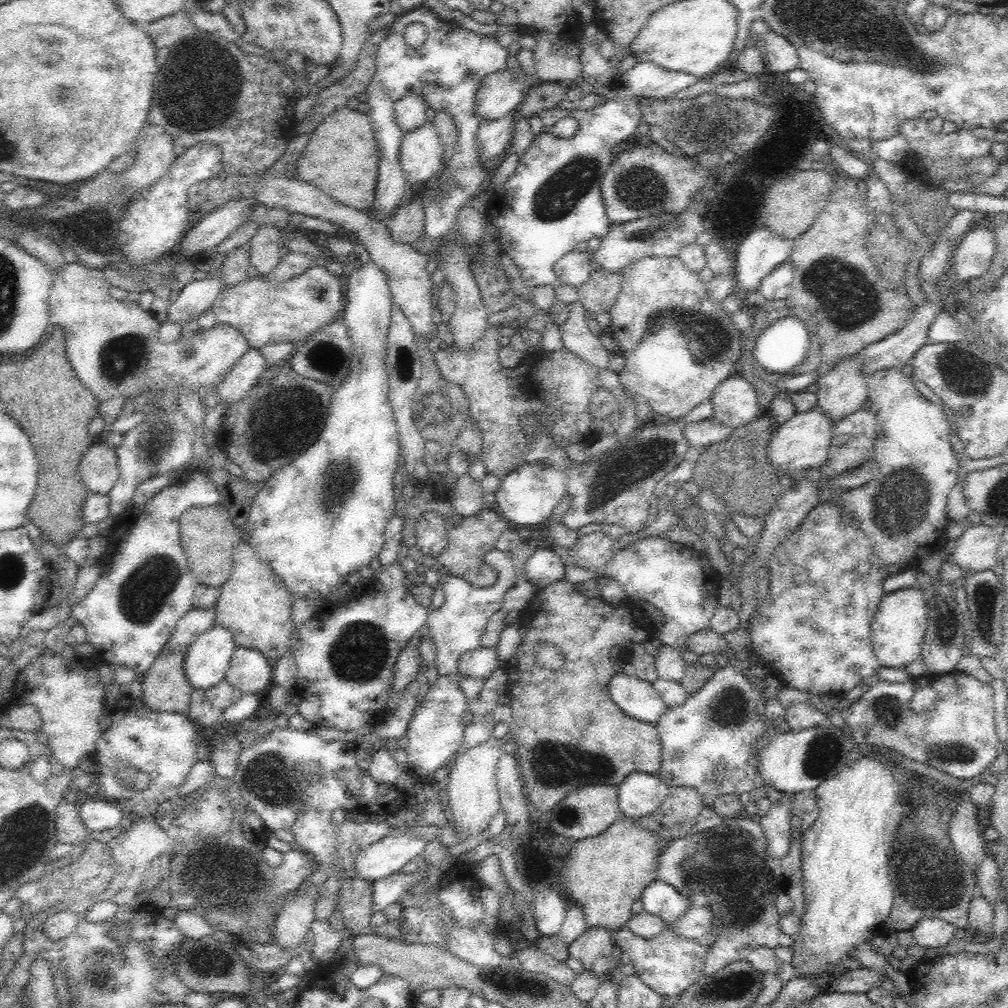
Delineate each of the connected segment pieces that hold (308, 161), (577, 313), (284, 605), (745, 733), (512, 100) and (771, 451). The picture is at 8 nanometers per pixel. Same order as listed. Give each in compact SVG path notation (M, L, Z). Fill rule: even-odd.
M347 106L336 109L324 118L309 138L310 144L296 159L294 176L346 206L370 211L374 202L379 162L370 115Z
M579 301L570 304L567 308L570 310L569 318L558 327L563 348L594 364L598 369L606 369L613 353L601 344L599 336L588 329L587 320L590 316L587 311Z
M240 541L233 550L233 556L233 571L228 580L219 587L219 597L215 604L215 624L230 630L236 645L259 650L273 663L290 646L290 636L294 630L291 617L293 596L248 542Z
M733 655L730 656L731 661L726 666L718 668L712 677L682 704L667 708L655 724L662 748L662 764L656 776L669 788L689 787L696 790L703 797L706 807L712 806L714 799L720 796L750 793L765 786L757 768L750 766L750 757L755 754L754 742L768 731L772 731L773 727L756 711L761 691L754 689L745 674L747 662L739 662ZM719 767L724 769L724 776L717 778Z
M508 68L498 70L488 74L480 84L476 93L476 112L482 121L496 120L506 114L515 111L525 95L525 90L529 87L525 85L525 76L523 73L514 73Z
M817 405L807 412L796 412L793 418L774 430L767 446L767 455L771 464L780 475L794 476L802 470L817 471L827 461L835 422L822 413Z

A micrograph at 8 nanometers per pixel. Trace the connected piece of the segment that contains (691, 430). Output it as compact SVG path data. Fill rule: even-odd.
M712 417L706 420L691 420L687 426L684 426L684 437L689 446L698 446L701 449L722 442L730 436L732 429L716 421Z

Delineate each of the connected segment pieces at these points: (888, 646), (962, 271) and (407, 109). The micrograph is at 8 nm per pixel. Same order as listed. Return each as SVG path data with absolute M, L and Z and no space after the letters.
M907 586L884 594L871 624L873 651L881 666L905 667L919 658L927 622L927 604L920 586Z
M986 226L971 228L951 256L952 274L961 281L978 279L992 266L996 254L996 237Z
M408 92L402 98L395 100L394 116L396 124L399 124L403 132L416 130L426 122L426 110L428 108L428 103L422 96Z

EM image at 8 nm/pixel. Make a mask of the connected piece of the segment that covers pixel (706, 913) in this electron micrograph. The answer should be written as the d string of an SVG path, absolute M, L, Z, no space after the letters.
M690 906L678 920L674 920L672 929L688 940L710 946L718 934L711 920L712 914L706 906Z

